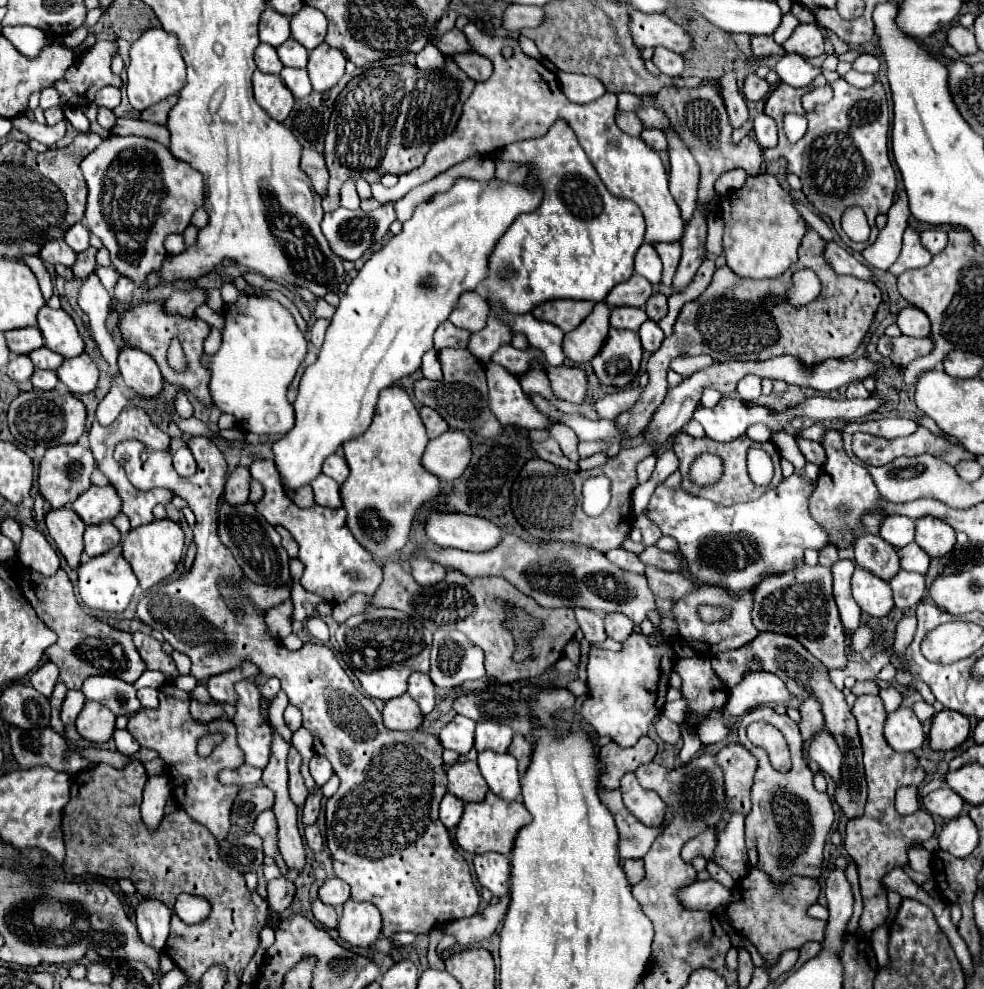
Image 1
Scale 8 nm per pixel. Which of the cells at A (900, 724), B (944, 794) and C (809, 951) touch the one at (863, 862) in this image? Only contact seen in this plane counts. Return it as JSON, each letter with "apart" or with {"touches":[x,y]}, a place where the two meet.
{"A":{"touches":[888,742]},"B":{"touches":[926,810]},"C":"apart"}

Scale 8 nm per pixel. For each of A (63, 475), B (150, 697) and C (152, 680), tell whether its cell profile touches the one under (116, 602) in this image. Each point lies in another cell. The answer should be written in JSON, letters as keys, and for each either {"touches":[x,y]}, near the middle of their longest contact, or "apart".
{"A":"apart","B":"apart","C":"apart"}

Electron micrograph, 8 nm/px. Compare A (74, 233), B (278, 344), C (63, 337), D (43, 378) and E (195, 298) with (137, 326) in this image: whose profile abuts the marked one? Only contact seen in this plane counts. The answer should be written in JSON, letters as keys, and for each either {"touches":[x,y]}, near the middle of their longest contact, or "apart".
{"A":"apart","B":{"touches":[209,378]},"C":"apart","D":"apart","E":{"touches":[174,314]}}

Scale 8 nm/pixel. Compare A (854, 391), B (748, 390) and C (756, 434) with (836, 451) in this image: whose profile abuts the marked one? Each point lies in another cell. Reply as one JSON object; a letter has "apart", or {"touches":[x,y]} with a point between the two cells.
{"A":"apart","B":"apart","C":"apart"}

